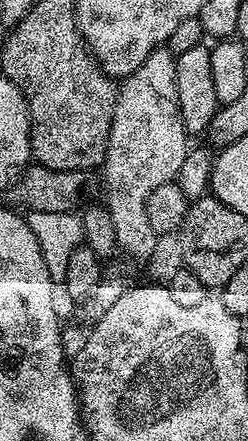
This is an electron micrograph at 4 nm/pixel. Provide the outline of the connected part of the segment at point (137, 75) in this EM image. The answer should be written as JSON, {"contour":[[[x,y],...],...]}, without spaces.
{"contour":[[[167,46],[157,47],[119,84],[114,121],[104,154],[102,187],[108,190],[106,208],[113,222],[116,246],[128,255],[144,259],[156,251],[158,234],[146,215],[147,198],[163,183],[177,178],[190,150],[190,136],[178,109],[178,85],[174,85],[176,56]]]}

